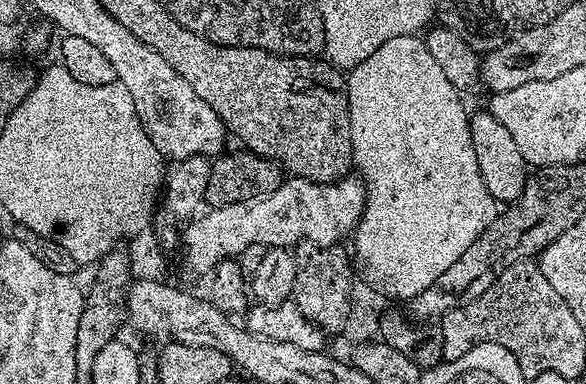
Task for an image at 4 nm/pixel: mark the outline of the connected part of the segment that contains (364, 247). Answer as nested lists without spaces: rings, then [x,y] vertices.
[[[413,34],[396,36],[380,48],[376,48],[376,52],[368,56],[368,60],[364,60],[349,71],[346,87],[350,105],[350,135],[354,149],[354,166],[366,184],[366,207],[352,235],[354,246],[358,249],[359,259],[357,258],[357,261],[360,263],[361,273],[362,270],[364,272],[362,274],[365,280],[384,294],[387,299],[409,300],[420,292],[424,292],[424,288],[428,288],[428,284],[432,284],[432,280],[436,280],[440,272],[448,272],[448,268],[452,268],[452,264],[456,264],[456,260],[460,260],[460,256],[468,252],[468,248],[478,239],[480,232],[484,232],[484,228],[488,228],[490,221],[496,217],[496,203],[488,192],[488,188],[484,186],[480,164],[477,163],[476,148],[472,148],[470,114],[465,104],[462,103],[463,95],[454,87],[452,80],[444,76],[440,64],[436,64],[436,60],[432,58],[432,52],[428,52],[425,41]]]

